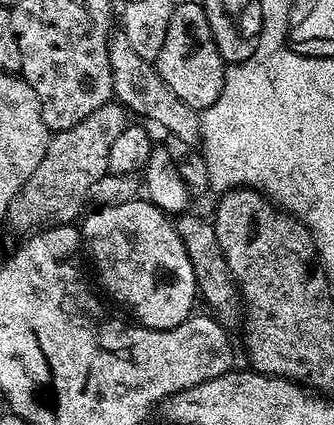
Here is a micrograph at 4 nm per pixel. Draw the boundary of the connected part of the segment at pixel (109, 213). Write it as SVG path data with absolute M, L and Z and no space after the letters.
M140 198L133 202L121 202L117 206L99 206L94 209L96 212L88 211L82 217L81 236L85 241L85 252L91 255L91 260L95 263L95 268L99 271L99 280L103 283L103 288L120 304L123 308L128 308L132 312L134 323L143 325L144 328L152 328L153 330L169 330L173 326L177 326L181 322L185 322L187 317L192 315L191 308L197 304L197 289L195 287L195 275L193 274L193 262L189 262L189 254L185 250L185 246L181 242L181 238L177 234L174 223L169 219L167 213L163 212L152 201L146 198Z

